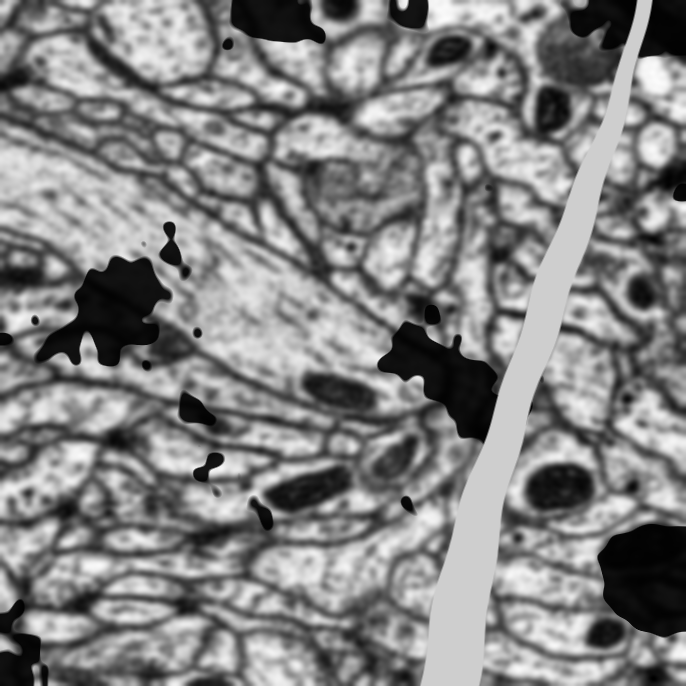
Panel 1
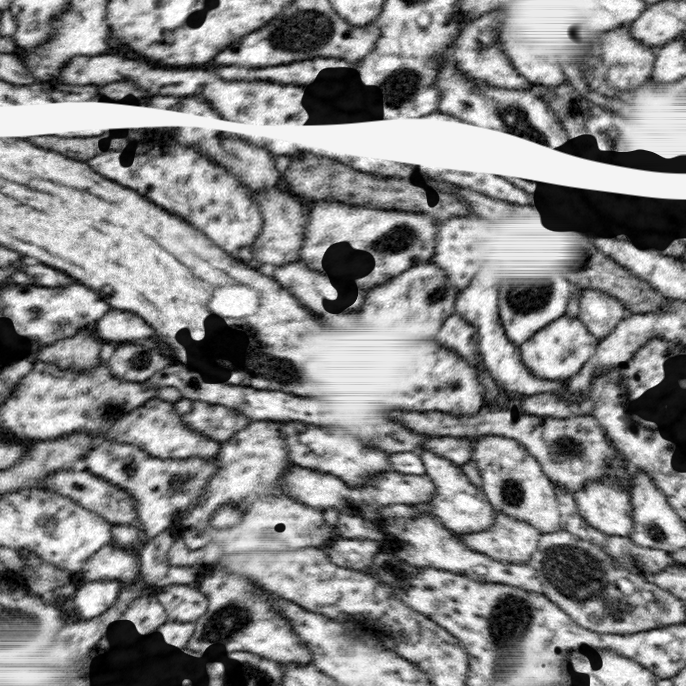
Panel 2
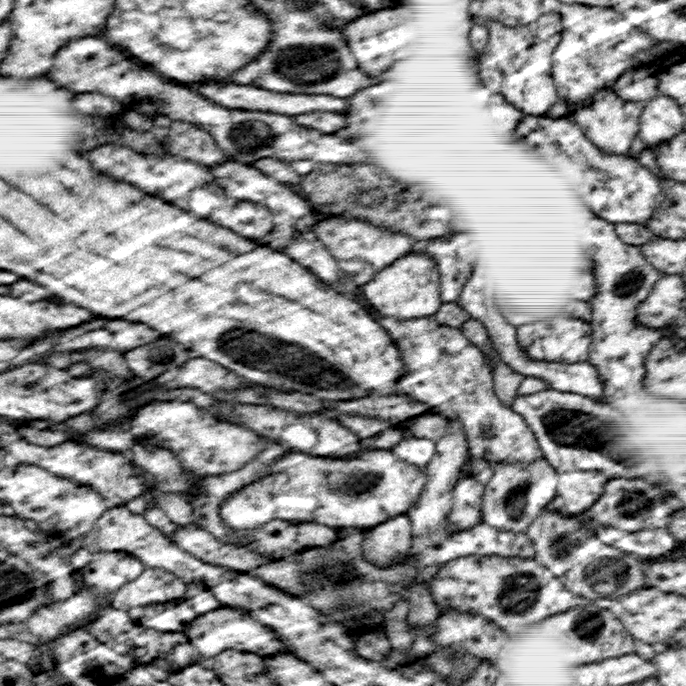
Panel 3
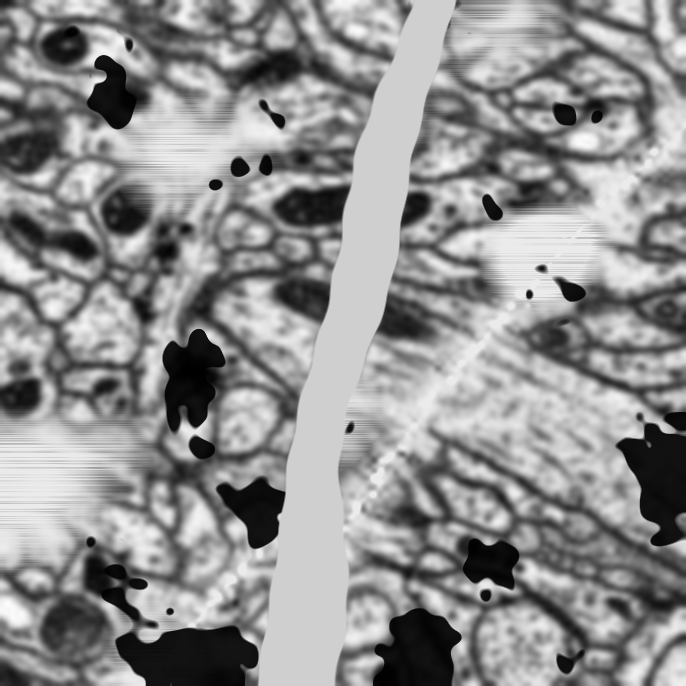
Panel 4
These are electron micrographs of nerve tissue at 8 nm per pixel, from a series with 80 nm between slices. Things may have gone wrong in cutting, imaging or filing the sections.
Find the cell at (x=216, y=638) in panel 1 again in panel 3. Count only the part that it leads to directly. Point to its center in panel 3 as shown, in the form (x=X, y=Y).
(x=243, y=675)

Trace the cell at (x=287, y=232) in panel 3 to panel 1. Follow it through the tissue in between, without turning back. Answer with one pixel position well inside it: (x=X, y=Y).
(x=219, y=172)

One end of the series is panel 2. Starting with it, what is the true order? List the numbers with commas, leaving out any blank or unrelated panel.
2, 3, 4, 1

